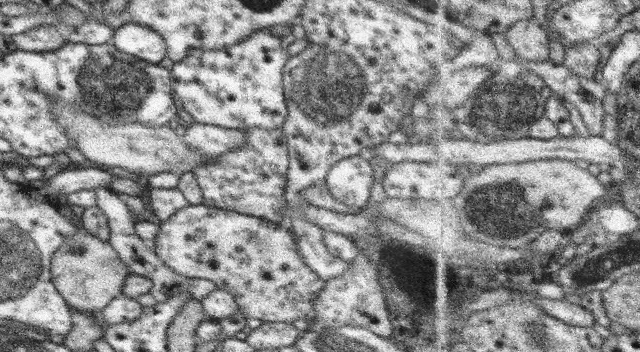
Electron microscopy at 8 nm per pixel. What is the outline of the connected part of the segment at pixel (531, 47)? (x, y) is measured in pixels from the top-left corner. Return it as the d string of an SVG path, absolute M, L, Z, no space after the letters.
M534 18L519 20L505 34L517 55L523 59L533 62L549 60L549 31Z

